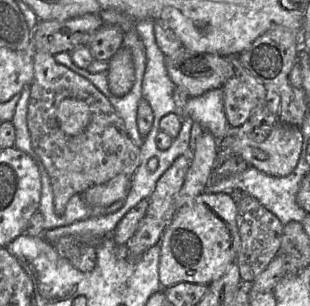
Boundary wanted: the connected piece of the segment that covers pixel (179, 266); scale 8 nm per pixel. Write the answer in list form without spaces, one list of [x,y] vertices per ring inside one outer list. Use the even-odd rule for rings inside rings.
[[[204,191],[176,211],[164,230],[160,247],[159,281],[163,289],[180,282],[210,285],[236,262],[239,233],[237,205],[230,194]]]

